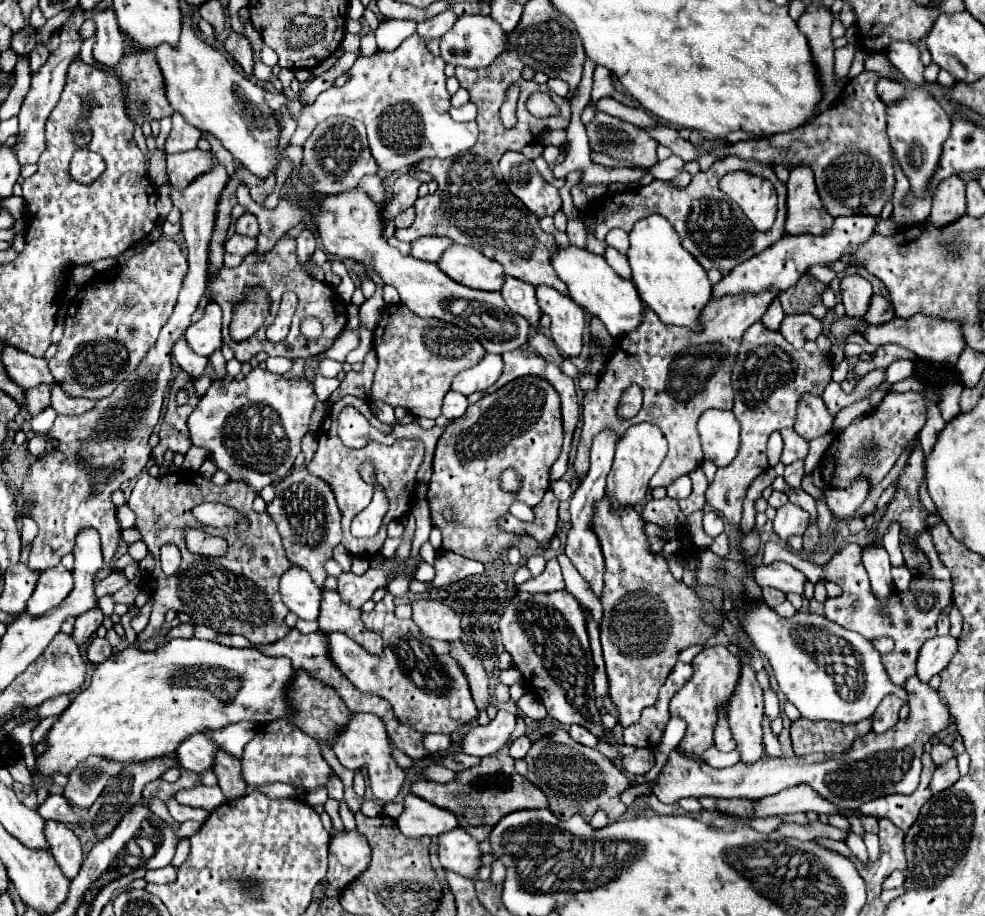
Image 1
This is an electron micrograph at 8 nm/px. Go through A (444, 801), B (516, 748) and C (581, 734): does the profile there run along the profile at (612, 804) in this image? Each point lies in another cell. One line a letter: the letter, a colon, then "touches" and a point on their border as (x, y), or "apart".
A: touches (539, 790)
B: touches (529, 749)
C: touches (579, 742)

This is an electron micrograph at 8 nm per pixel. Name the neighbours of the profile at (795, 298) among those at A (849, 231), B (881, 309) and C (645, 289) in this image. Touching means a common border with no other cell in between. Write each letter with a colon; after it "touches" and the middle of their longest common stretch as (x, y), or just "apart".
A: touches (795, 283)
B: apart
C: apart

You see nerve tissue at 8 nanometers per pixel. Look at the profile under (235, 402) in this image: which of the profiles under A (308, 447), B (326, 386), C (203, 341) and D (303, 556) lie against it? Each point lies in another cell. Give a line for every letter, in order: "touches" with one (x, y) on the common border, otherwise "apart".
A: touches (301, 439)
B: touches (313, 390)
C: apart
D: touches (285, 475)

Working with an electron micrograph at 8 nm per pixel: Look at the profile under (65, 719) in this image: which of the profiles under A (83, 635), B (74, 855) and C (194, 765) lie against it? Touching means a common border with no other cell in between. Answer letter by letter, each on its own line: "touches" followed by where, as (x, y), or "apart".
A: apart
B: apart
C: touches (187, 738)

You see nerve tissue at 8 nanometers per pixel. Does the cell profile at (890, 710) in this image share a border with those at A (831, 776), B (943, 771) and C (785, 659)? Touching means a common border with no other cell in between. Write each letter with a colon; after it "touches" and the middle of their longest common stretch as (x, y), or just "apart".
A: touches (886, 730)
B: apart
C: touches (881, 701)

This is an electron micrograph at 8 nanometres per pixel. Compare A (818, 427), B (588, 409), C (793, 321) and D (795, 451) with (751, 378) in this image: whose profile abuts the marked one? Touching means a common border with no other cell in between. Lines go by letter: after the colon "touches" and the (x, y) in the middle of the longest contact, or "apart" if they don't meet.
A: touches (799, 403)
B: touches (735, 362)
C: touches (789, 342)
D: touches (785, 427)

